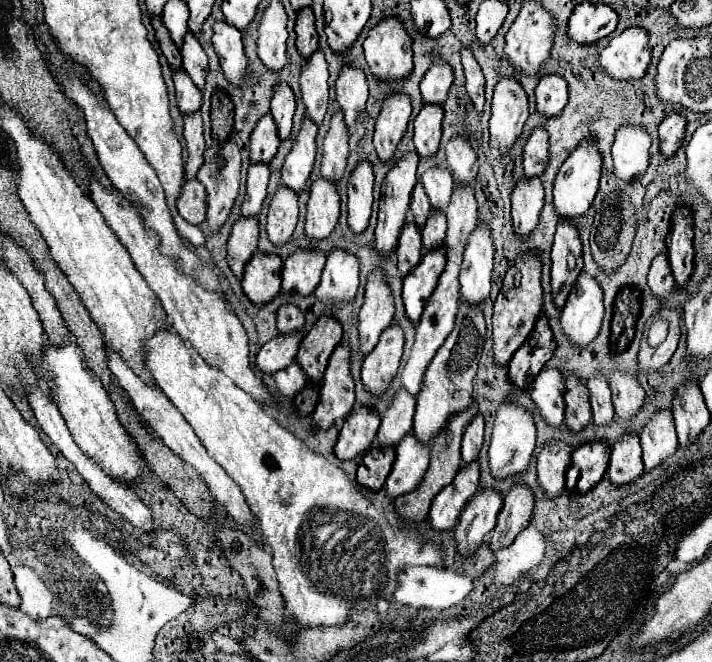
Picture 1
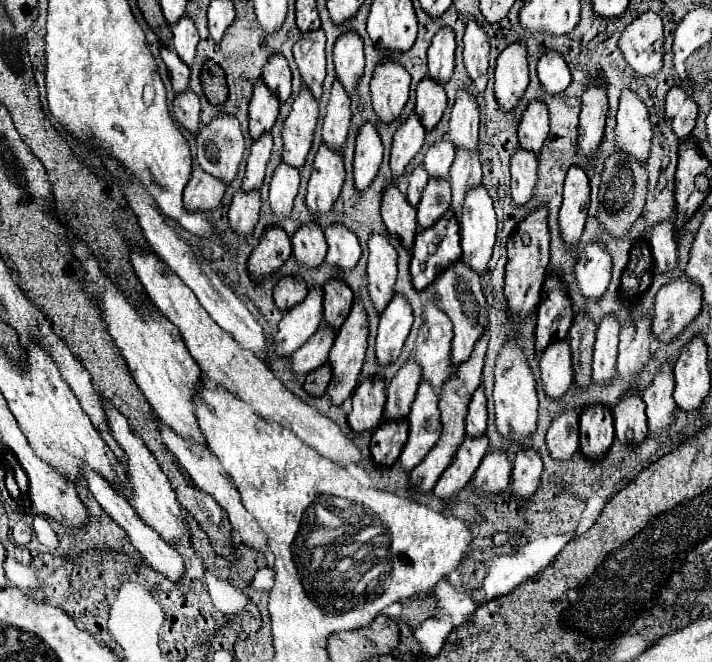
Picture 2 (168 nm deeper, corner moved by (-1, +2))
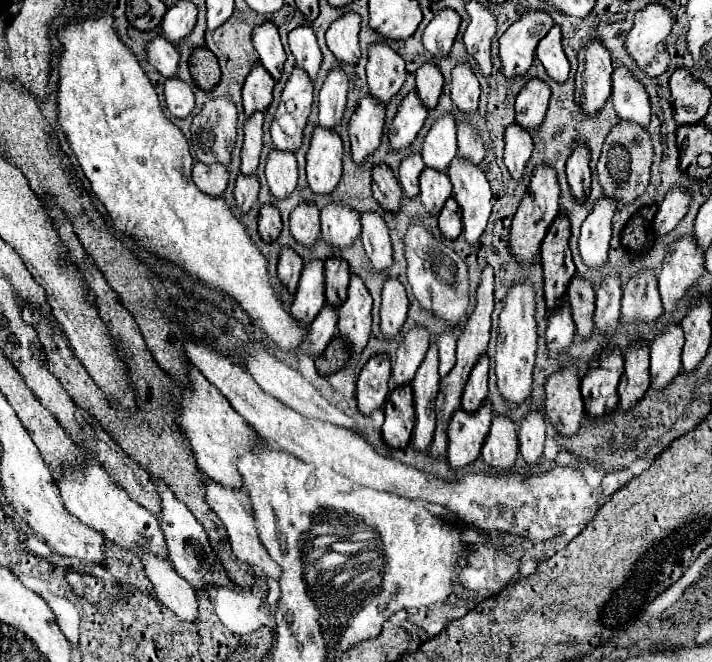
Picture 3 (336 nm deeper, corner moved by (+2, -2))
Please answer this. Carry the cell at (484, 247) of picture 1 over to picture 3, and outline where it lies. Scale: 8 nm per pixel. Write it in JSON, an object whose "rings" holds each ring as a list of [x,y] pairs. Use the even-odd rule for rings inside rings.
{"rings":[[[455,156],[447,168],[447,176],[453,184],[453,198],[463,210],[463,236],[467,242],[477,244],[491,214],[491,188],[485,172]]]}

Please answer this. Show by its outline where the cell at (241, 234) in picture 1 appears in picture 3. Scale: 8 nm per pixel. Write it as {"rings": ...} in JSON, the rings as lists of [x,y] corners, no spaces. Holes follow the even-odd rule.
{"rings":[[[239,172],[237,176],[237,182],[235,182],[235,200],[237,200],[237,206],[243,210],[243,212],[249,212],[249,208],[255,204],[257,200],[257,194],[259,194],[259,180],[255,174],[251,176],[243,176]]]}

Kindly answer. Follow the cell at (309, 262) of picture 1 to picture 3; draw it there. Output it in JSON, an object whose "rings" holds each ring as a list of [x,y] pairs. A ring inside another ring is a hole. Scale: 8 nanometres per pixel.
{"rings":[[[311,202],[299,204],[291,212],[291,234],[305,246],[311,246],[319,234],[319,208]]]}

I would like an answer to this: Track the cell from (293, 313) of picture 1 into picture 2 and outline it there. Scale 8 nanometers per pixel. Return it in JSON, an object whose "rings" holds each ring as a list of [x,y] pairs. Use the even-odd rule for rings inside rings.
{"rings":[[[282,278],[276,288],[274,288],[274,302],[278,306],[278,310],[288,312],[290,308],[294,308],[298,302],[302,302],[308,294],[306,284],[300,278]]]}

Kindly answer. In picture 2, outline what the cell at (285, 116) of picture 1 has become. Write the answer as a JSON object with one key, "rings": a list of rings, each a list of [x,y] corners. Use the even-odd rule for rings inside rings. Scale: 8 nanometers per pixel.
{"rings":[[[272,56],[266,62],[262,80],[266,86],[270,86],[270,92],[274,92],[280,102],[286,102],[290,98],[292,74],[290,74],[290,68],[284,56]]]}

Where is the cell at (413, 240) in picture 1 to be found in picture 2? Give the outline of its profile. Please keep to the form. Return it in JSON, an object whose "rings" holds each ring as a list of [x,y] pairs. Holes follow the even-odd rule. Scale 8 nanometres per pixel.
{"rings":[[[390,184],[384,190],[382,196],[382,220],[390,232],[390,236],[398,238],[402,246],[410,252],[414,238],[418,234],[418,222],[416,222],[416,210],[408,204],[406,196],[396,188],[396,184]]]}

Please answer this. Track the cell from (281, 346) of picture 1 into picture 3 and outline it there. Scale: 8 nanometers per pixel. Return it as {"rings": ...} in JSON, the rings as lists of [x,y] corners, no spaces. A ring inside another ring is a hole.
{"rings":[[[309,260],[303,266],[301,280],[295,292],[295,302],[291,306],[291,314],[301,324],[311,324],[325,304],[327,302],[325,302],[323,260]]]}

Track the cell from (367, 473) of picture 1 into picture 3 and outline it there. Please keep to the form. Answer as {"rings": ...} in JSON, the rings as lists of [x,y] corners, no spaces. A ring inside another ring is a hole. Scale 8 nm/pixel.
{"rings":[[[411,386],[395,388],[385,402],[385,424],[383,424],[383,440],[391,448],[405,448],[411,440],[415,412],[411,400]]]}

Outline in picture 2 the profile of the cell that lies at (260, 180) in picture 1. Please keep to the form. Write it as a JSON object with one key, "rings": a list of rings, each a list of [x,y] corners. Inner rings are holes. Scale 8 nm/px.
{"rings":[[[266,134],[260,140],[256,140],[252,144],[250,156],[246,160],[246,176],[244,176],[244,184],[242,190],[252,192],[252,190],[260,190],[262,180],[266,176],[266,164],[270,160],[270,152],[272,152],[272,136]]]}

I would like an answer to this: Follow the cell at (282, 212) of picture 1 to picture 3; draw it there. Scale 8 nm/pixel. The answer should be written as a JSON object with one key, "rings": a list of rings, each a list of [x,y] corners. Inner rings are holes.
{"rings":[[[273,150],[267,156],[267,184],[275,198],[289,196],[297,186],[297,162],[293,152],[279,152]]]}

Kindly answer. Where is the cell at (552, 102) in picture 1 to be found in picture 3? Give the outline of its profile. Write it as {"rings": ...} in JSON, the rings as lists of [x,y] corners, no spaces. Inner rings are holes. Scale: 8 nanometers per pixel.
{"rings":[[[553,26],[549,30],[549,34],[539,42],[537,46],[537,58],[543,62],[547,74],[563,84],[569,76],[569,60],[565,56],[565,50],[563,50],[563,44],[561,44],[561,28],[559,26]]]}

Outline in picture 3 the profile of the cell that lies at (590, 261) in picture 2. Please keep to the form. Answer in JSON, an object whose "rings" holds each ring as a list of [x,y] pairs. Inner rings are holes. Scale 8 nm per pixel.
{"rings":[[[601,196],[595,204],[591,214],[585,218],[579,236],[579,250],[581,258],[587,266],[599,268],[607,262],[609,240],[611,240],[611,222],[617,214],[619,206],[609,196]]]}

